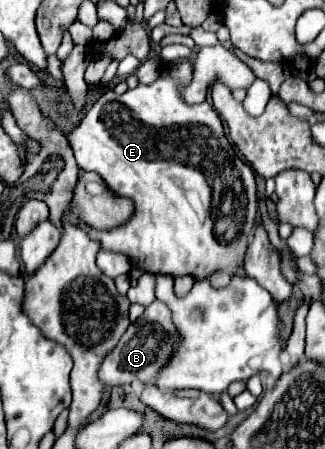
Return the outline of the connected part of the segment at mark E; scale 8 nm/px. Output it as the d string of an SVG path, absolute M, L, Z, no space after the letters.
M189 61L179 63L177 71L173 71L173 75L167 77L159 77L157 81L153 81L151 85L139 85L135 89L127 89L123 95L117 95L115 91L107 91L103 93L95 105L91 109L87 109L81 117L81 121L67 133L67 139L75 151L75 159L79 163L81 169L85 171L95 171L101 175L101 179L107 183L109 191L117 197L123 199L131 199L133 201L133 215L123 223L117 225L113 229L91 229L89 237L97 243L101 243L103 249L109 251L119 251L123 255L127 255L131 259L131 263L135 263L139 269L147 271L147 273L155 273L155 275L193 275L195 279L209 279L213 273L217 271L227 271L231 275L239 275L239 277L247 277L243 263L245 263L245 253L247 253L247 245L249 245L249 237L253 235L253 225L255 225L255 215L257 215L257 181L255 181L255 171L237 155L237 151L233 149L233 145L227 141L225 133L223 133L223 125L221 119L217 115L217 111L209 105L209 103L201 103L201 105L187 105L179 99L177 95L177 83L185 83L185 79L189 79Z

